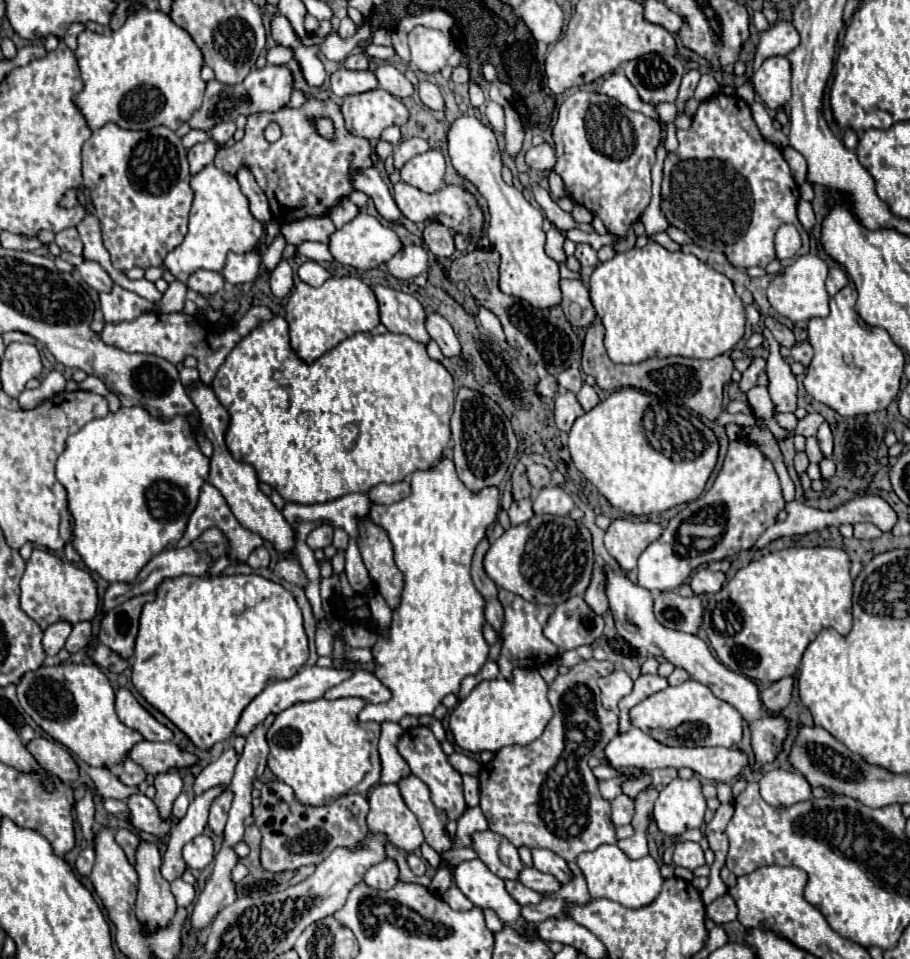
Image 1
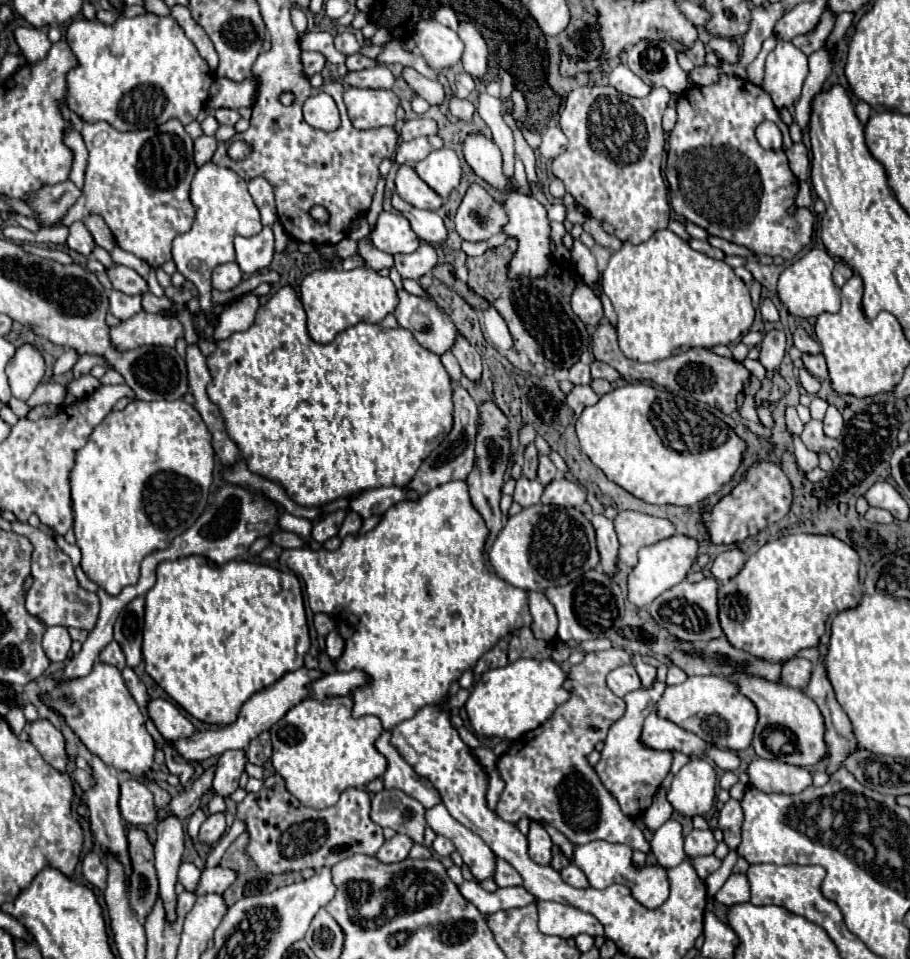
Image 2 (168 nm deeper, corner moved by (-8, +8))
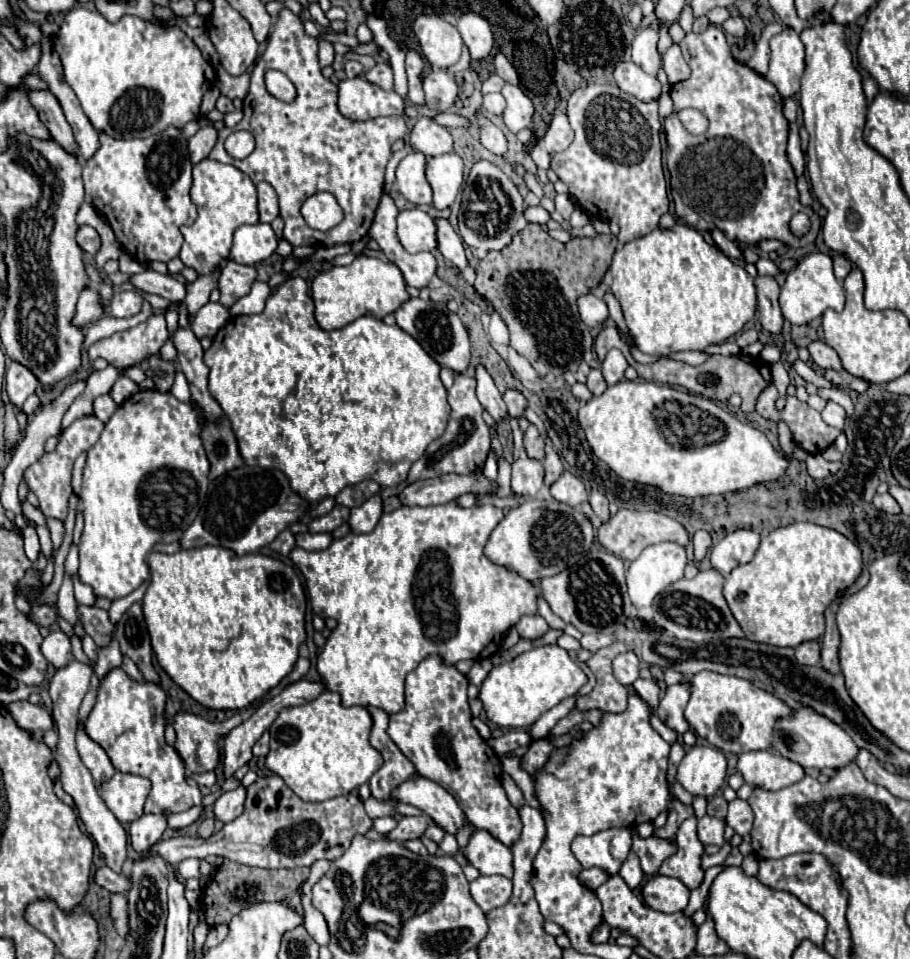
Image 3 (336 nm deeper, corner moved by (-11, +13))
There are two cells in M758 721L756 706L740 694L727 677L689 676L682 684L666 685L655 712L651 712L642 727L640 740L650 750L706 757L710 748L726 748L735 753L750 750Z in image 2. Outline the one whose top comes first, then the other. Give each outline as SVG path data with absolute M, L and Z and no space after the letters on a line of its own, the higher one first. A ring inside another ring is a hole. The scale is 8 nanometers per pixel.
M709 675L689 676L682 684L666 685L656 708L659 718L674 722L679 728L696 734L714 747L726 748L735 753L750 750L758 721L756 706L740 694L727 677Z
M651 712L642 727L640 740L650 750L681 754L691 757L706 757L706 752L714 745L696 734L679 728L674 722L659 718Z

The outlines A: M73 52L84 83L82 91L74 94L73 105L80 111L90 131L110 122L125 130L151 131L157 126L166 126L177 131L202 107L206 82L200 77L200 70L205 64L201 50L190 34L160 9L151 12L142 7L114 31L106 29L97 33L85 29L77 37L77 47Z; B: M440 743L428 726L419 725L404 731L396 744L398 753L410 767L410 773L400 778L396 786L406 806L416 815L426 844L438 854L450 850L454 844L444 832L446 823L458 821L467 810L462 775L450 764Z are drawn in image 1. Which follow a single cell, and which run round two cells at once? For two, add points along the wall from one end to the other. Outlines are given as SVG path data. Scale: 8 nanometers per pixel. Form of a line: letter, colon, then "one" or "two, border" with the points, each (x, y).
A: one
B: two, border (410, 773), (413, 773), (427, 787), (431, 800), (442, 810), (448, 820)

